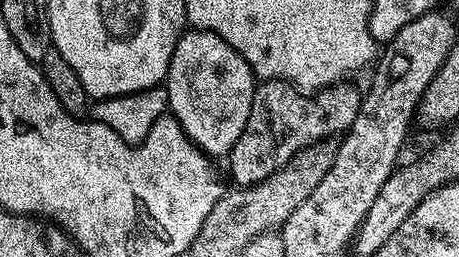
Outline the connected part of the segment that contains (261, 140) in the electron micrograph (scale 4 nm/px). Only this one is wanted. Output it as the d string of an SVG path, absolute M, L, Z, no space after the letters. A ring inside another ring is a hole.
M263 80L255 88L252 111L248 115L244 135L236 139L228 155L230 173L235 181L233 184L241 187L260 183L268 179L268 175L284 167L288 159L292 159L292 155L296 155L296 151L300 151L306 145L345 134L356 119L362 93L354 89L341 89L322 91L313 97L300 95L289 81ZM338 91L339 93L334 93Z

